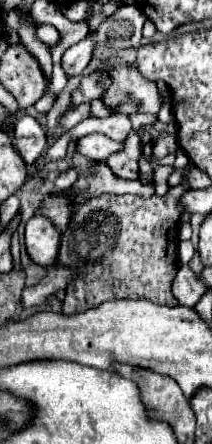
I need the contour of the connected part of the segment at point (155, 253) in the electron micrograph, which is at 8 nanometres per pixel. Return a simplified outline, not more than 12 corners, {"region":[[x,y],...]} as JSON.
{"region":[[178,198],[74,204],[64,314],[100,298],[176,306]]}

